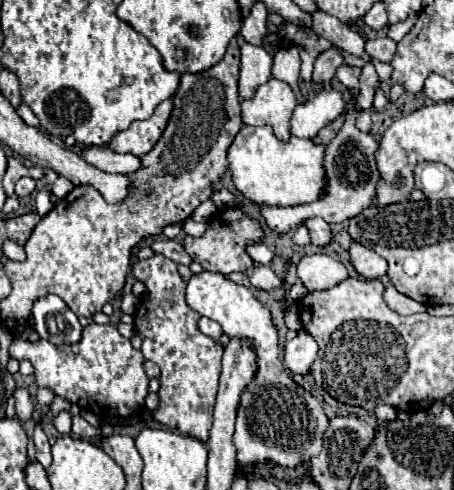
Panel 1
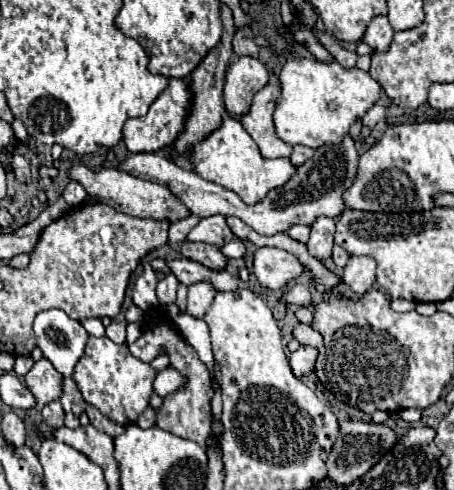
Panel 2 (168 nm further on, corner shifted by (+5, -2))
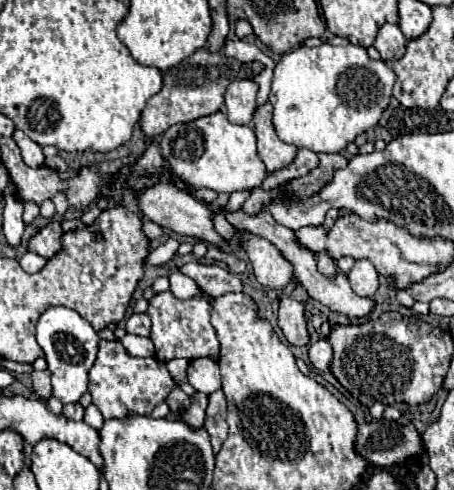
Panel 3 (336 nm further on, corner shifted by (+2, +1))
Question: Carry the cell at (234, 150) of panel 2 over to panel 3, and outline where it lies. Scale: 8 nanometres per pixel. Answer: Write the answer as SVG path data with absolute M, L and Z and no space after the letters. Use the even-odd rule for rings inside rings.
M224 113L206 115L190 123L168 127L160 137L162 157L170 163L172 171L192 187L206 187L218 193L234 193L240 189L256 189L266 177L264 163L256 153L254 131L246 125L234 125Z

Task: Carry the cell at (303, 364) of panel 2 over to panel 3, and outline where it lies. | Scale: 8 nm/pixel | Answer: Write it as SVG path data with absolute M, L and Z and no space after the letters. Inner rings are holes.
M320 339L316 343L310 345L308 349L310 355L310 363L314 369L318 371L330 371L330 361L332 361L332 347L328 343L328 339Z

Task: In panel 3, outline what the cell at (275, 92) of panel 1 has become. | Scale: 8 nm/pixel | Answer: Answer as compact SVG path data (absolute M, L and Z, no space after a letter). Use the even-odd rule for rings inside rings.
M270 103L256 109L254 133L258 139L258 155L264 161L268 173L276 173L294 161L298 147L288 145L278 139L274 125L272 125L272 105Z

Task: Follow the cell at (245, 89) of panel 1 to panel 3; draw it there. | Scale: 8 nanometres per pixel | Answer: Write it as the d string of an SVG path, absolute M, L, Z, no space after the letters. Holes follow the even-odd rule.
M242 79L242 81L234 81L228 85L226 89L226 115L232 123L238 125L250 125L252 123L252 115L256 109L256 93L258 93L258 85L254 81Z

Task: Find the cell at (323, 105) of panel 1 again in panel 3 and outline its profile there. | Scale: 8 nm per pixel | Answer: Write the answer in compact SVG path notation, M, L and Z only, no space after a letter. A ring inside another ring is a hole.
M300 45L298 49L284 53L274 67L274 79L272 79L272 91L270 91L270 103L274 105L274 129L284 143L306 147L314 153L340 153L346 149L348 143L356 139L356 135L366 133L378 123L378 119L382 117L384 109L390 103L394 81L396 81L396 75L386 65L386 61L370 59L364 47Z

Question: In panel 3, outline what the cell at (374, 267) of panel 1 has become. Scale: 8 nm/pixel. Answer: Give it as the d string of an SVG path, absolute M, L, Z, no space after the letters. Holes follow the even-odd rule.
M360 259L354 263L352 271L348 273L348 281L354 293L360 297L372 297L378 291L378 271L366 259Z

